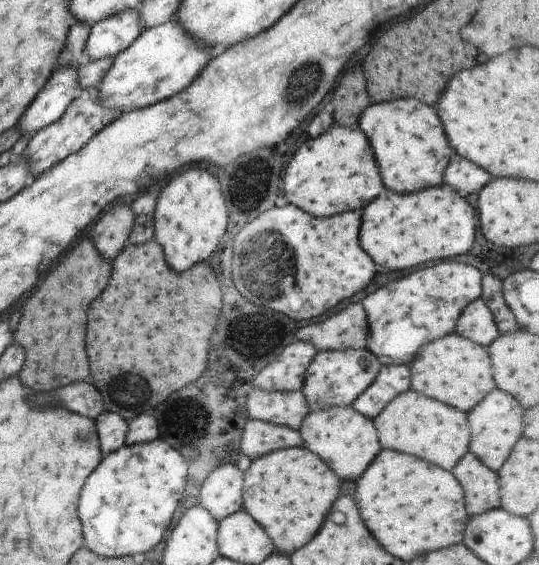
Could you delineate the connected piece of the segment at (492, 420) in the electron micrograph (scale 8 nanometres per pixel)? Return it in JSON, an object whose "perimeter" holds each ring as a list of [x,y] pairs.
{"perimeter":[[[496,387],[495,391],[483,397],[471,411],[466,413],[470,429],[469,452],[496,474],[505,463],[505,459],[509,457],[515,443],[522,438],[523,411],[523,407],[515,401],[514,397]]]}

